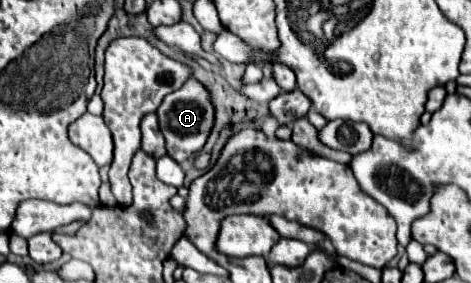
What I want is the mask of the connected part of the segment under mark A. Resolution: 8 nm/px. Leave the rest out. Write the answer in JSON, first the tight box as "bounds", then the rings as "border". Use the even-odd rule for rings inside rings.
{"bounds":[157,78,213,162],"border":[[[189,78],[179,90],[167,94],[167,98],[161,102],[157,110],[157,116],[161,132],[165,136],[167,156],[171,156],[175,162],[183,162],[191,158],[191,154],[201,150],[213,126],[213,106],[209,102],[209,94],[195,78]]]}

